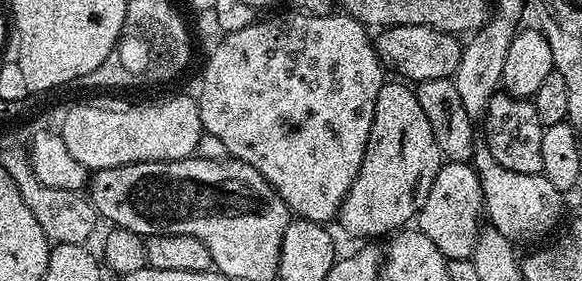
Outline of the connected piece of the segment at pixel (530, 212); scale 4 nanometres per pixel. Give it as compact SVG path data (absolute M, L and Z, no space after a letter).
M482 141L475 142L472 166L480 177L484 215L489 226L504 233L504 237L508 237L511 243L521 245L529 239L538 239L557 225L562 215L564 195L556 189L556 185L552 185L552 181L548 181L548 177L504 169L504 165L492 157Z

